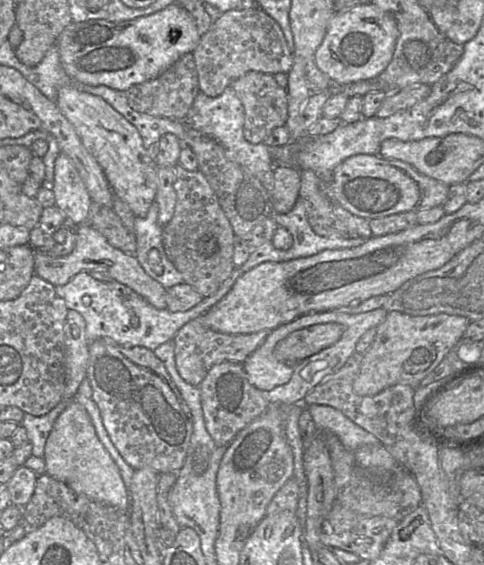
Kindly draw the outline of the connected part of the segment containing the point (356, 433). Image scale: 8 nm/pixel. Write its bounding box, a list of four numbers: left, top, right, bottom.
[307,404,380,451]

